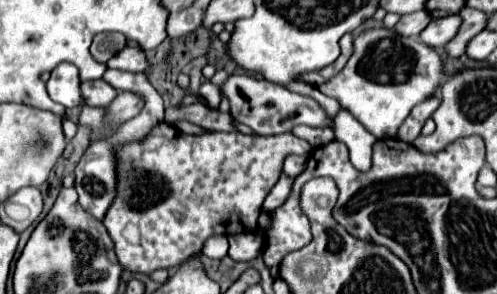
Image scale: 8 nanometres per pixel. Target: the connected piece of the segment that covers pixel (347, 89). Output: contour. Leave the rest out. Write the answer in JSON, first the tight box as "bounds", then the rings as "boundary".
{"bounds":[318,28,442,138],"boundary":[[[368,28],[356,36],[356,48],[354,48],[354,54],[348,60],[348,64],[336,76],[332,76],[328,82],[320,84],[318,88],[322,94],[334,96],[342,104],[342,108],[352,112],[352,116],[366,130],[370,130],[376,138],[394,138],[398,134],[400,124],[410,114],[410,110],[416,104],[424,102],[424,98],[432,96],[432,92],[438,88],[440,74],[442,74],[442,60],[434,48],[426,46],[418,38],[400,36],[394,28],[390,28],[390,30],[388,28]]]}

